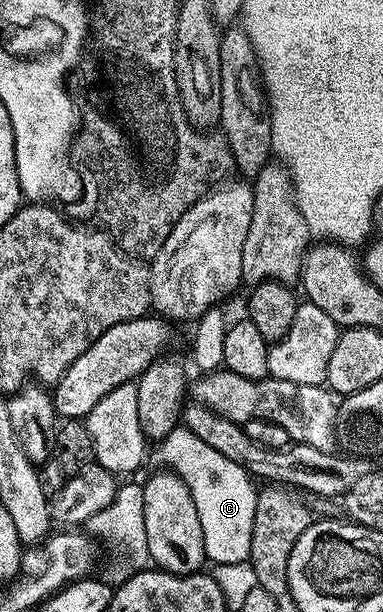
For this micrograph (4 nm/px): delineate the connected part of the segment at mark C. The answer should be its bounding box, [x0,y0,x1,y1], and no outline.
[152,425,258,565]

